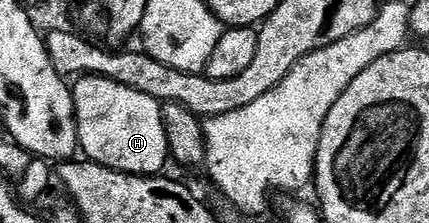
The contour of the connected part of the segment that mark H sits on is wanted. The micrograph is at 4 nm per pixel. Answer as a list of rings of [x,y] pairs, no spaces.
[[[87,77],[73,82],[74,114],[78,124],[78,148],[85,160],[116,172],[153,177],[168,165],[170,148],[164,135],[162,105],[152,95],[140,95],[107,77]]]

